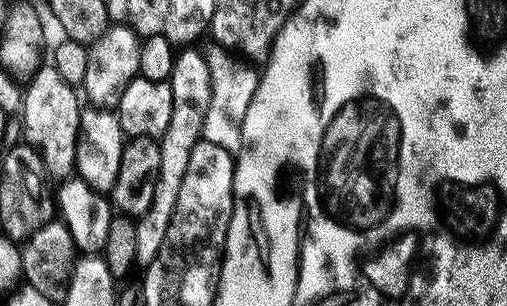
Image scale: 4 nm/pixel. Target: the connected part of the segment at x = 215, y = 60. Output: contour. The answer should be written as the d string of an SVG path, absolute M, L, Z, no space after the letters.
M213 46L205 48L204 51L208 71L212 77L212 101L206 114L202 137L205 142L218 145L220 149L237 153L242 149L244 113L248 113L248 105L252 105L252 97L258 88L260 75L257 70L254 72L250 68L253 66L249 62L235 57L225 46Z

